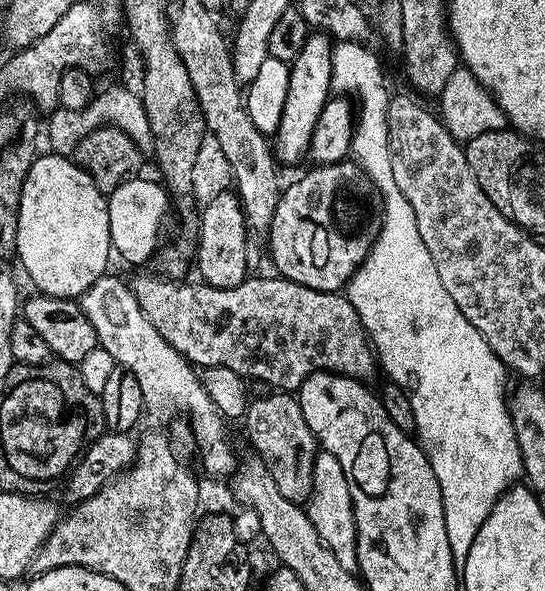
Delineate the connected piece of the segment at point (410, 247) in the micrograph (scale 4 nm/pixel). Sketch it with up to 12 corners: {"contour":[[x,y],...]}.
{"contour":[[377,56],[350,154],[386,197],[344,294],[406,393],[461,568],[524,474],[508,371],[440,284],[392,176]]}

